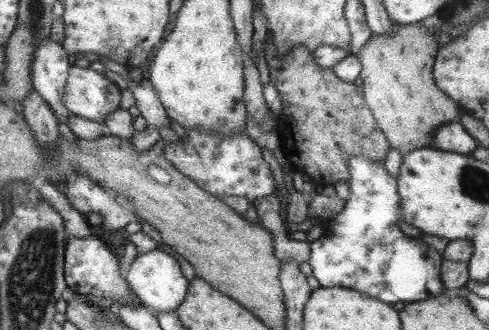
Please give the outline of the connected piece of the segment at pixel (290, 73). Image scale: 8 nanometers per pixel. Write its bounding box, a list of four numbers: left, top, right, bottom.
[264,32,390,189]

